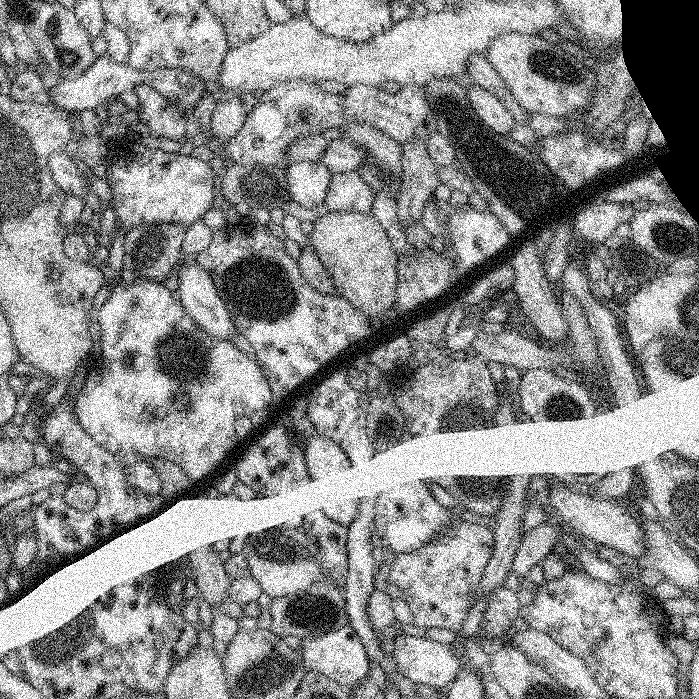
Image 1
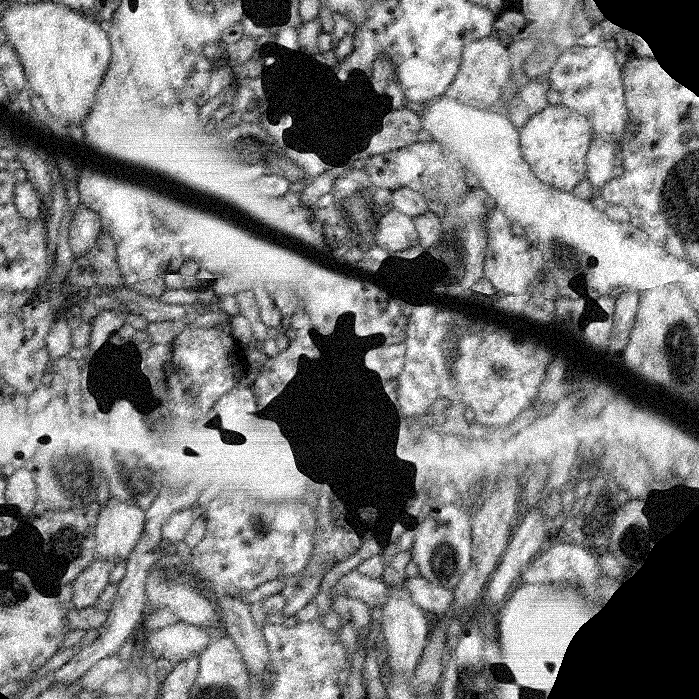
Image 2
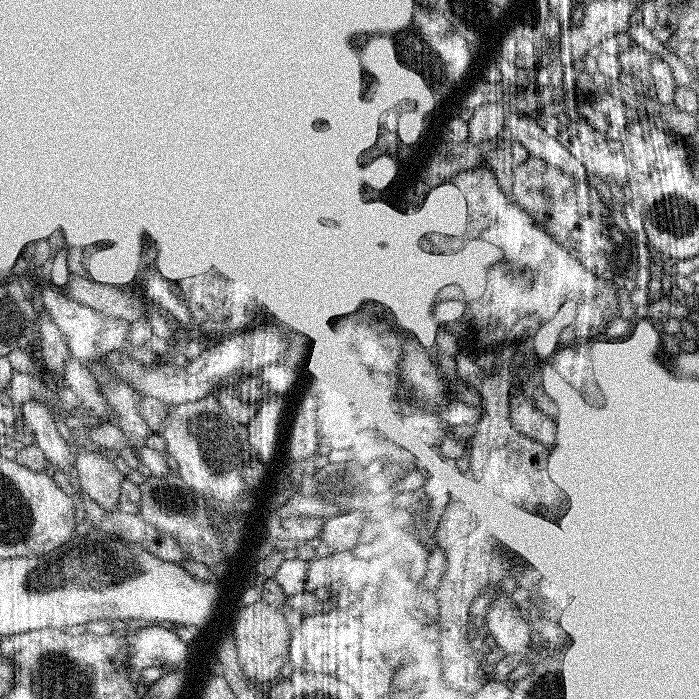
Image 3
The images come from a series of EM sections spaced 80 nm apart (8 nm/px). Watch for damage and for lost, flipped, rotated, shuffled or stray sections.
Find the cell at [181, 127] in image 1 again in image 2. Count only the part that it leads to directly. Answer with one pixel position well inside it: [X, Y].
[425, 27]

